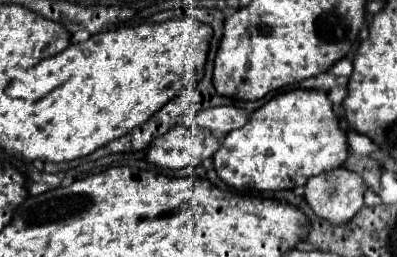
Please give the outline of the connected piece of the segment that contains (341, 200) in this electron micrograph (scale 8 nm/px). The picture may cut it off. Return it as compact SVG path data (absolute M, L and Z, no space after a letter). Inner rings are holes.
M336 168L310 178L304 196L316 216L332 224L344 224L364 206L364 190L366 184L360 174Z

